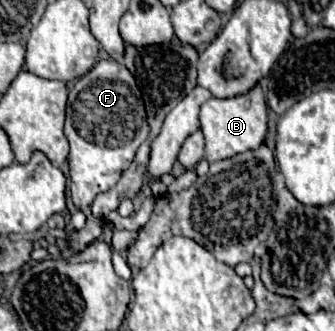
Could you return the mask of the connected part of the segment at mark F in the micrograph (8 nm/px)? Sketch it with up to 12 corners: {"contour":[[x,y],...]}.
{"contour":[[100,60],[68,96],[70,194],[88,208],[148,138],[124,64]]}

